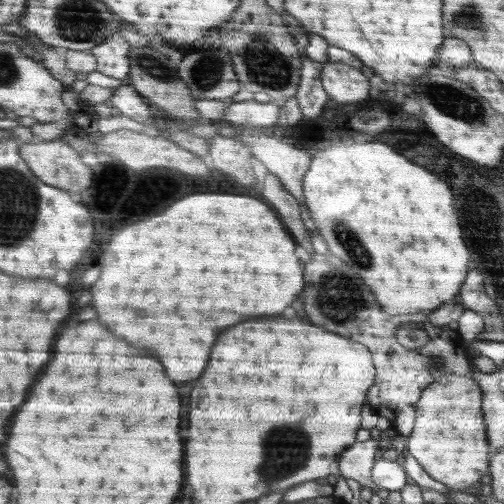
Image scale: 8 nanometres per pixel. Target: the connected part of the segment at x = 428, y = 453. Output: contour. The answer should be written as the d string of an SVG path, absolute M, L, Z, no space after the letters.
M450 373L442 375L429 384L416 403L416 424L410 436L406 438L405 448L424 470L434 480L444 483L448 488L468 491L468 486L474 486L486 472L488 472L488 438L486 438L486 426L480 410L480 402L483 402L483 389L470 375Z

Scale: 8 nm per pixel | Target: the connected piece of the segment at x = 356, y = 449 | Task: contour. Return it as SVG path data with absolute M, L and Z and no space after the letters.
M376 427L370 429L371 438L364 442L356 441L346 452L340 457L340 474L347 479L353 478L357 480L362 487L372 489L376 494L379 487L370 480L370 471L372 465L376 461L376 451L384 448L382 440L384 437L380 436L380 430Z

